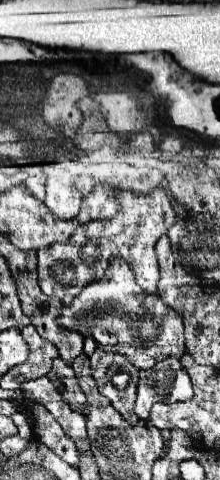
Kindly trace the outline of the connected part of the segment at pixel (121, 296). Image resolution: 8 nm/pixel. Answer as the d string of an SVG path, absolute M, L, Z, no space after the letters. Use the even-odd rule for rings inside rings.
M113 259L109 269L105 271L105 277L87 285L77 295L77 299L71 307L63 307L61 317L57 317L57 321L61 321L61 325L65 325L65 329L77 329L77 333L83 333L85 337L91 337L91 329L95 325L107 327L117 337L117 345L113 345L113 351L123 353L137 369L147 369L165 357L181 357L185 353L181 315L177 315L171 307L167 307L157 295L143 293L143 289L135 283L133 271L121 259ZM105 307L113 307L113 311L103 317L97 317L97 319L87 318L87 311L105 309ZM135 317L139 317L143 323L133 321ZM139 323L143 325L141 329L139 329ZM159 339L161 339L161 345L155 345L155 341L159 341Z

